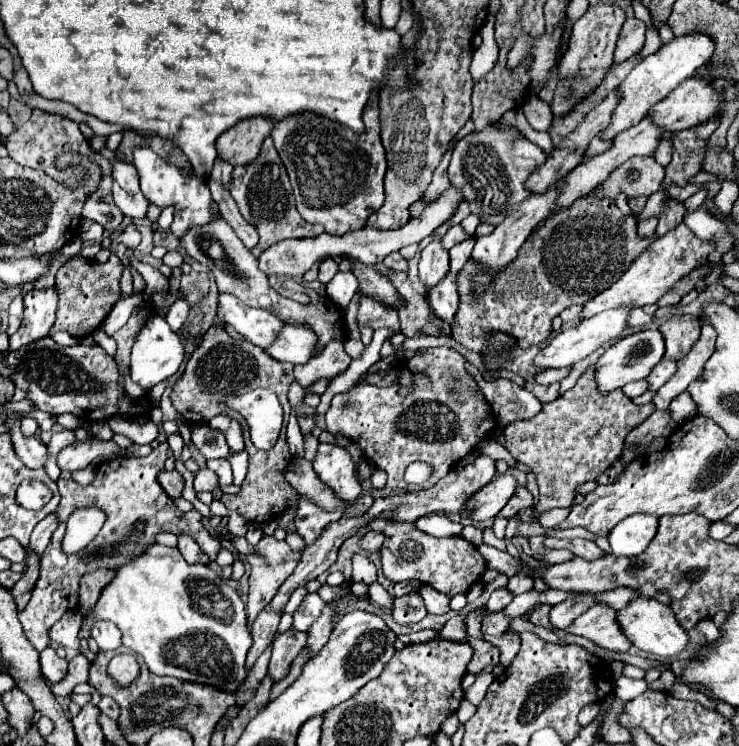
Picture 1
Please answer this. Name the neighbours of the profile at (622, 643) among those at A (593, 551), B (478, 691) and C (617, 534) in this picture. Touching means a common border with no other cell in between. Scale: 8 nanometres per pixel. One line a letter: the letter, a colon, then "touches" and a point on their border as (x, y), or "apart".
A: apart
B: apart
C: apart

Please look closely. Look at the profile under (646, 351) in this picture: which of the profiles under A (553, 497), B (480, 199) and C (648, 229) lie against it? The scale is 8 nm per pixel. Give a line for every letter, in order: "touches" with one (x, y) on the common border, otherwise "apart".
A: touches (598, 386)
B: apart
C: apart

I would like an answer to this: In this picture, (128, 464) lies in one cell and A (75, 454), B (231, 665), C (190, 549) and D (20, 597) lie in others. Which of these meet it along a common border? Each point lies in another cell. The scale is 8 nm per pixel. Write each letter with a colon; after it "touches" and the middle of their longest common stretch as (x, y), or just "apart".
A: touches (113, 457)
B: touches (134, 554)
C: touches (197, 544)
D: touches (34, 585)

